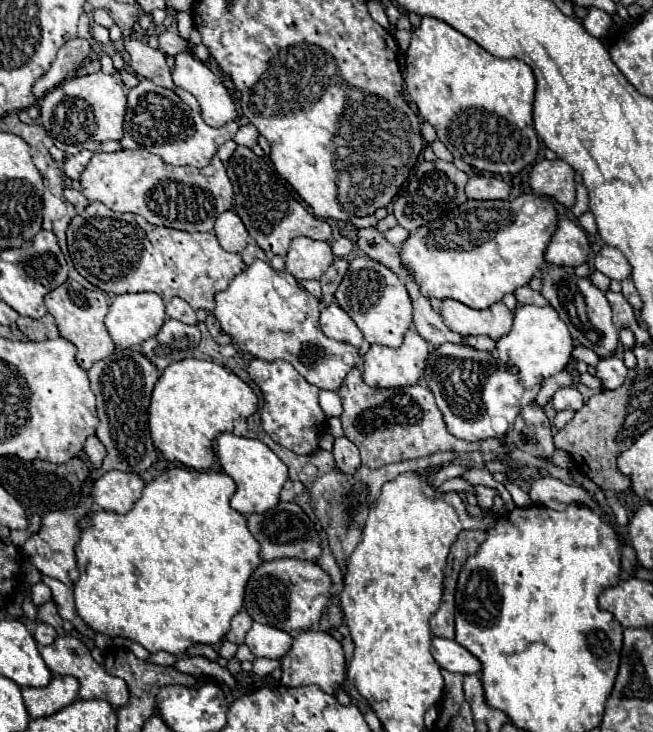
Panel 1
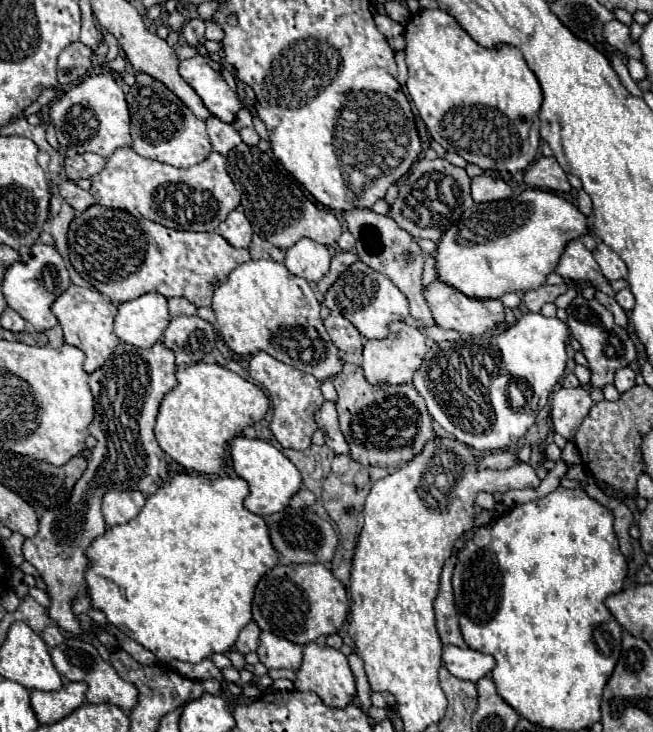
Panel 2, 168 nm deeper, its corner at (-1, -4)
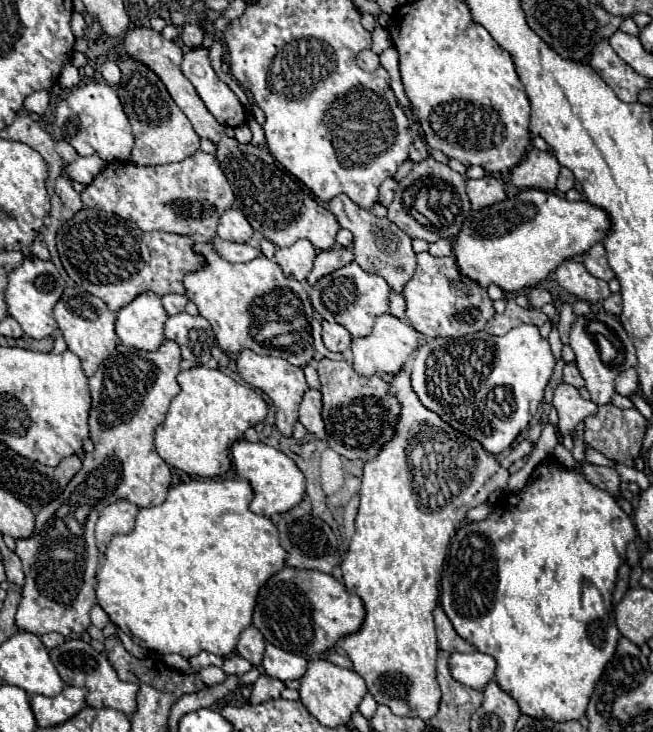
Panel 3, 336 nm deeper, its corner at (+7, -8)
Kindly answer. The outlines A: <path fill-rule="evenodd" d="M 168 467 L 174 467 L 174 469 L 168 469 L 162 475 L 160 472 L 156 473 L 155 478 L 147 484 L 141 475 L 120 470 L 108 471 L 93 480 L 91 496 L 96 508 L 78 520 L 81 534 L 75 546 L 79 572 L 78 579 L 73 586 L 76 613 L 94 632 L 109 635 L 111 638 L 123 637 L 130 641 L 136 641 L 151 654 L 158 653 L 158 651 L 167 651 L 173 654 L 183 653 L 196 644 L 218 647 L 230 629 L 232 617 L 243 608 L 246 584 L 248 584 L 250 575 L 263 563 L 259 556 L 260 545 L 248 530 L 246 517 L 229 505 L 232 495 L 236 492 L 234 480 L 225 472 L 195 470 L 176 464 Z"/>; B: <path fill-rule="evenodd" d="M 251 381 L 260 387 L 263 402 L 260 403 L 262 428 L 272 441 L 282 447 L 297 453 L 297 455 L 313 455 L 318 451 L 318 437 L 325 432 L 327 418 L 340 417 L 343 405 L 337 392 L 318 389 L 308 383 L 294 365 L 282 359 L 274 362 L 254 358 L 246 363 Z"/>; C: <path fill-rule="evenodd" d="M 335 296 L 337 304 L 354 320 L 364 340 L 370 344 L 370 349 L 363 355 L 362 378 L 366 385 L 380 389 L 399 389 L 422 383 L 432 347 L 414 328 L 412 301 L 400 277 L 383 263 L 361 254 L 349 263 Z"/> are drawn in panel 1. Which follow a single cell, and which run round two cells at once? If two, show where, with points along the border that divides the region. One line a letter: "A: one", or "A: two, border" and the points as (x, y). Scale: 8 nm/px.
A: two, border (145, 484), (138, 498), (126, 512), (96, 508)
B: two, border (321, 390), (318, 393), (318, 403), (326, 418)
C: two, border (413, 327), (405, 333), (402, 342), (395, 348), (382, 344), (372, 344), (370, 346)

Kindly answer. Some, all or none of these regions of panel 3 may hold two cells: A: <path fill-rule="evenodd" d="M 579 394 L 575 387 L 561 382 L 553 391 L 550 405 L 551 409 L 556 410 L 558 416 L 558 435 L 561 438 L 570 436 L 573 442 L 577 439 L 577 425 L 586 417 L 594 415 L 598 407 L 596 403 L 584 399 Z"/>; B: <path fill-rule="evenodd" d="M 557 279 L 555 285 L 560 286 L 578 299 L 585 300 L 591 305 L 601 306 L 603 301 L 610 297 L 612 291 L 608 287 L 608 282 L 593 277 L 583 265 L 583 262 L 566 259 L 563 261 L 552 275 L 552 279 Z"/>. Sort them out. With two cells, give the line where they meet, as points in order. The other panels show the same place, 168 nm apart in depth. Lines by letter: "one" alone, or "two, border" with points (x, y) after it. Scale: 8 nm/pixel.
A: one
B: one

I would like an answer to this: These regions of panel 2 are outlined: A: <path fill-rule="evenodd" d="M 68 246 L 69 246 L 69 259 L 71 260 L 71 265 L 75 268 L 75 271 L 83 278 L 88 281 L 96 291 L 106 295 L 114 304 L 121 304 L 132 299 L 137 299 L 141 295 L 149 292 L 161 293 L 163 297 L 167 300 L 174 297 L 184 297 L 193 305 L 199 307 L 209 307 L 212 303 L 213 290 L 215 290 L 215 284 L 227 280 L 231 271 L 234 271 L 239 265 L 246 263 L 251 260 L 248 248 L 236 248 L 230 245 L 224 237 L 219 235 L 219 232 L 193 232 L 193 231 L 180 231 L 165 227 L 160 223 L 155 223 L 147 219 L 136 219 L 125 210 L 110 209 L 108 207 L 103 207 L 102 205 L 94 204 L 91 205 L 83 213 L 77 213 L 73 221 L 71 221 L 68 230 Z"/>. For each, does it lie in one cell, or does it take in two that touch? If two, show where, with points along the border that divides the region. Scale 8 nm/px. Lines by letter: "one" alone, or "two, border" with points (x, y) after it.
A: one

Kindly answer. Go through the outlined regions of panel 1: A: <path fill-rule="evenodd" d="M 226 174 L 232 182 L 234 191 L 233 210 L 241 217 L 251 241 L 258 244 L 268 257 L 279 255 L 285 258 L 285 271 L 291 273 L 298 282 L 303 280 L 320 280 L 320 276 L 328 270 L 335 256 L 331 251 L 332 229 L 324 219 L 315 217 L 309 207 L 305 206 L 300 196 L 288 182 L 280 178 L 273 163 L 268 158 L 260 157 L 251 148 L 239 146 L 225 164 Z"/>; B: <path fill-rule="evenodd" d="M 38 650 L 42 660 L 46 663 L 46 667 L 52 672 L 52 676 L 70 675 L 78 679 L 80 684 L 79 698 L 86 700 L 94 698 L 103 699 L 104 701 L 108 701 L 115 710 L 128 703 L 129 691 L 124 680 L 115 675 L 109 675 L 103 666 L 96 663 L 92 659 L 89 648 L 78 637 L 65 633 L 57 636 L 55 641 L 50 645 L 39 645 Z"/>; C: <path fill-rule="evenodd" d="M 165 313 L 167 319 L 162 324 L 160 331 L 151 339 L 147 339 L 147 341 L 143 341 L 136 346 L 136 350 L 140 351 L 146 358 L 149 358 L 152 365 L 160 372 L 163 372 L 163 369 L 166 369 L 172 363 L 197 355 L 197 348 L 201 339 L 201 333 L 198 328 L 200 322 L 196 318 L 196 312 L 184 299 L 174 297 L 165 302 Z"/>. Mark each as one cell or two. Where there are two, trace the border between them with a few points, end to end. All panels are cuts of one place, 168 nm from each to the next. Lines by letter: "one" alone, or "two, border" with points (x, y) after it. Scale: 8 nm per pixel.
A: two, border (329, 243), (326, 240), (296, 236), (289, 243), (285, 257)
B: one
C: two, border (167, 318), (175, 318), (187, 324), (197, 326)

